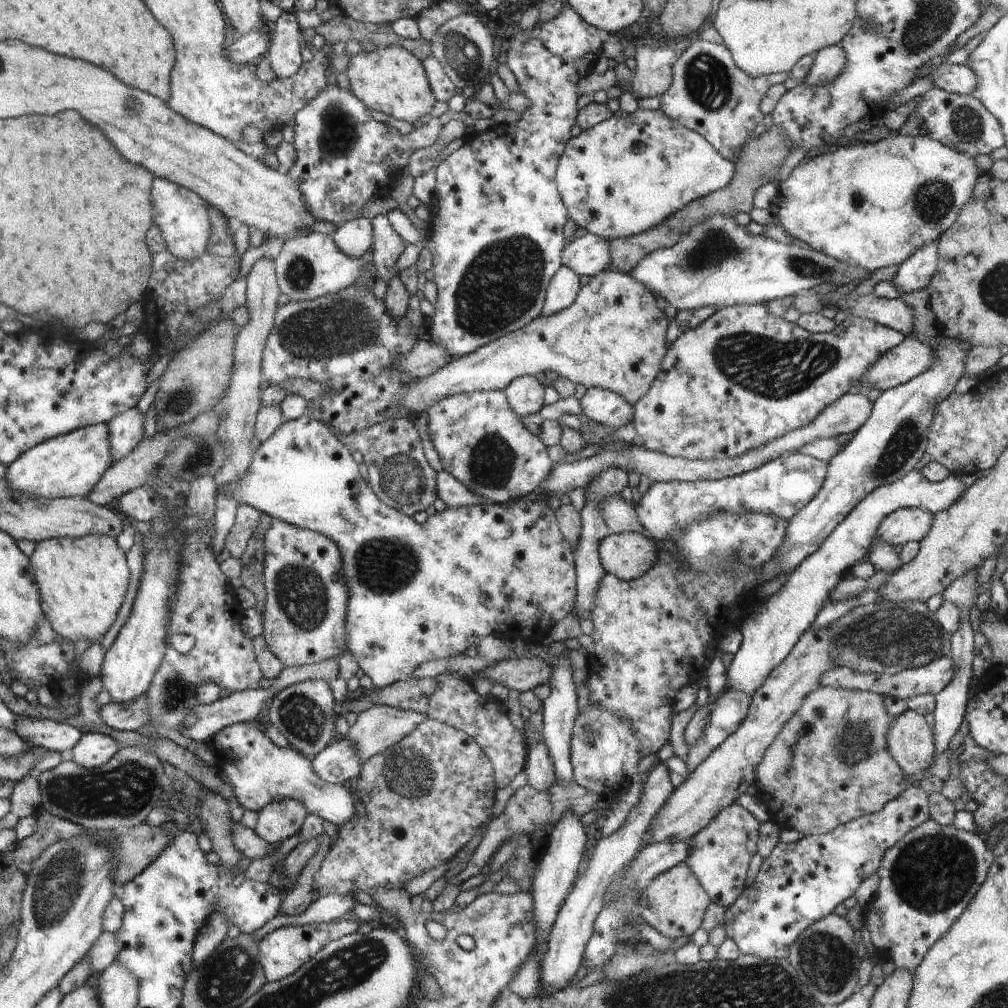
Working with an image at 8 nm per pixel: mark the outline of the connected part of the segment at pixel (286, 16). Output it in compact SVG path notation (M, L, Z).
M283 12L270 25L270 40L266 56L278 79L287 79L299 72L303 65L300 57L302 33L296 14Z

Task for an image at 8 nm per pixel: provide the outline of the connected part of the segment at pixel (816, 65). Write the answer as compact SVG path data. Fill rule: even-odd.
M840 45L824 47L814 54L814 57L810 72L802 82L809 87L821 87L834 82L847 61L846 53Z

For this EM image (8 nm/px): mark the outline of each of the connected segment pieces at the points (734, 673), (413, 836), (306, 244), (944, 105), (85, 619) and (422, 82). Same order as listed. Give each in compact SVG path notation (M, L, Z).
M914 469L892 484L879 485L863 497L818 550L800 562L780 590L766 603L759 606L753 604L753 611L744 616L740 626L743 641L726 671L726 690L740 691L751 698L764 679L790 654L798 639L812 626L824 599L842 579L844 572L866 559L884 517L904 507L916 507L934 515L959 501L965 490L957 475L950 474L942 482L935 483Z
M425 717L423 722L410 733L407 737L404 737L402 741L391 746L390 749L383 750L369 759L366 759L361 764L361 772L354 781L355 793L364 802L365 814L355 813L346 824L342 824L337 827L338 837L333 842L328 854L324 857L318 872L314 875L312 892L314 892L314 898L326 896L329 894L335 895L350 895L356 899L357 892L366 892L368 896L373 896L380 889L398 889L400 886L405 885L413 878L419 877L427 870L438 866L440 862L450 860L462 846L466 846L470 842L470 838L477 834L480 838L486 832L486 824L494 820L493 813L496 810L496 802L494 800L494 794L497 794L495 770L491 760L485 755L481 746L470 735L467 735L464 731L458 730L456 727L448 726L446 723L441 723L436 719Z
M320 232L294 234L282 246L274 260L277 283L282 294L291 300L314 300L324 295L333 295L356 283L362 274L364 264L370 262L373 248L364 256L355 259L346 256L334 242L331 235Z
M932 87L921 96L913 114L921 118L926 134L931 139L972 158L989 155L996 148L1005 145L1000 121L972 94L954 94Z
M89 534L78 538L50 538L37 543L34 552L29 556L35 569L35 579L44 594L43 614L52 628L65 639L73 642L80 639L94 642L98 640L114 622L128 588L130 572L126 566L127 556L118 548L112 535Z
M390 45L371 52L361 51L352 56L346 71L351 91L365 102L369 110L384 112L396 120L416 124L434 106L435 96L430 92L422 62L401 46Z

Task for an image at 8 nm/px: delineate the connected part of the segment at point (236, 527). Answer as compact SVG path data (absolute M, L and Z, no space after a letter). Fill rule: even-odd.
M240 504L230 532L225 536L224 546L236 560L242 558L248 541L259 527L261 512L256 507Z

